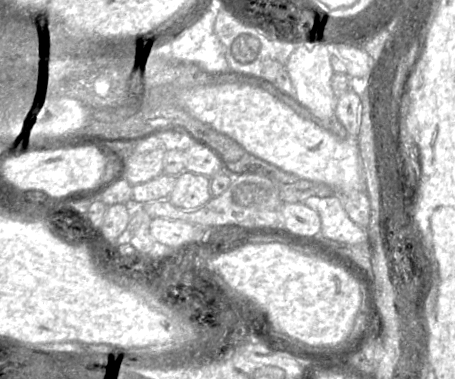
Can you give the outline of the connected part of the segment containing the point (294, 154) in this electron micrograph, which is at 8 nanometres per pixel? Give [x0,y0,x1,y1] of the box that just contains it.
[177,80,365,192]

